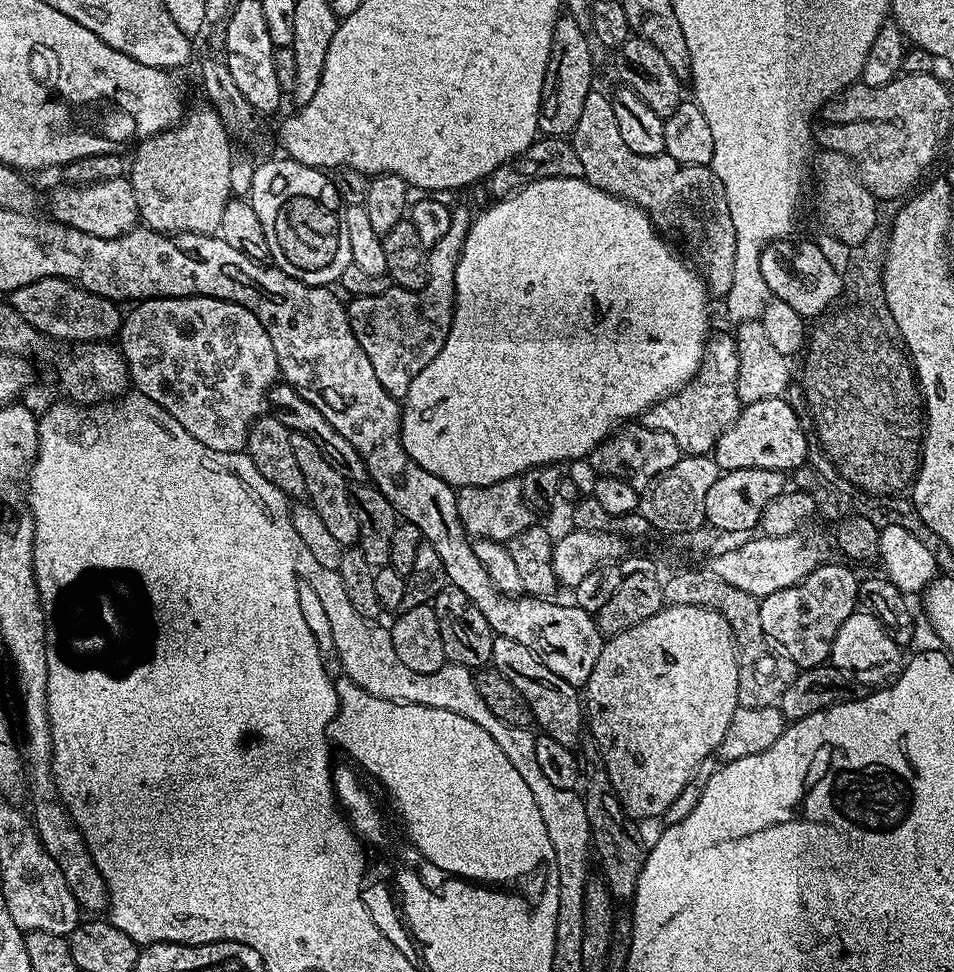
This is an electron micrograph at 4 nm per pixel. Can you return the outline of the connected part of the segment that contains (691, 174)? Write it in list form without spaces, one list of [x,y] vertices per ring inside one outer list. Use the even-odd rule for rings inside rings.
[[[594,90],[586,98],[586,106],[582,106],[578,126],[572,131],[570,139],[574,146],[574,154],[578,154],[578,159],[582,162],[583,179],[598,190],[606,190],[611,196],[621,196],[623,200],[638,205],[661,233],[680,232],[681,238],[684,239],[683,251],[690,257],[696,271],[703,276],[709,293],[713,297],[727,297],[734,282],[736,235],[734,221],[730,219],[730,206],[726,202],[726,190],[722,190],[722,182],[718,182],[718,174],[714,174],[712,167],[707,164],[679,164],[666,154],[658,156],[634,154],[634,150],[630,150],[626,142],[622,142],[618,121],[614,119],[611,99],[607,95],[603,96],[600,90]]]

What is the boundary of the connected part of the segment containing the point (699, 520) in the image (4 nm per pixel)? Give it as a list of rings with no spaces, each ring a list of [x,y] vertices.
[[[681,455],[670,470],[658,474],[640,492],[639,513],[646,518],[646,522],[653,529],[656,528],[663,534],[680,531],[694,531],[705,527],[706,521],[706,493],[710,486],[718,482],[722,469],[717,466],[711,455],[686,456]]]

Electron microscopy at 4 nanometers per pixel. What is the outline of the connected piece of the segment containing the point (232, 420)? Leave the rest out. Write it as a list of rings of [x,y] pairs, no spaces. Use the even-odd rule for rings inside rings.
[[[157,296],[151,300],[139,301],[133,308],[136,309],[129,316],[127,313],[123,317],[118,333],[118,347],[124,353],[125,362],[128,363],[130,380],[135,391],[158,402],[158,406],[162,406],[162,410],[166,410],[174,418],[178,418],[178,422],[182,422],[182,426],[186,426],[186,430],[190,430],[190,434],[194,434],[194,438],[198,438],[198,442],[202,442],[202,446],[223,452],[245,451],[250,426],[257,418],[265,415],[268,408],[268,392],[273,384],[277,383],[280,376],[278,354],[274,354],[274,342],[270,342],[270,334],[266,334],[260,319],[249,308],[244,308],[235,300],[219,300],[216,296]]]

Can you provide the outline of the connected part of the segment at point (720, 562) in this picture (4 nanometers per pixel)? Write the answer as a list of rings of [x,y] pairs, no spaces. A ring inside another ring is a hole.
[[[803,531],[789,536],[753,535],[748,538],[753,540],[718,553],[706,564],[707,571],[722,578],[722,582],[730,582],[730,586],[738,586],[738,590],[746,590],[746,594],[757,598],[774,594],[774,590],[786,590],[786,586],[802,582],[826,560],[823,542],[816,536],[804,535]]]

